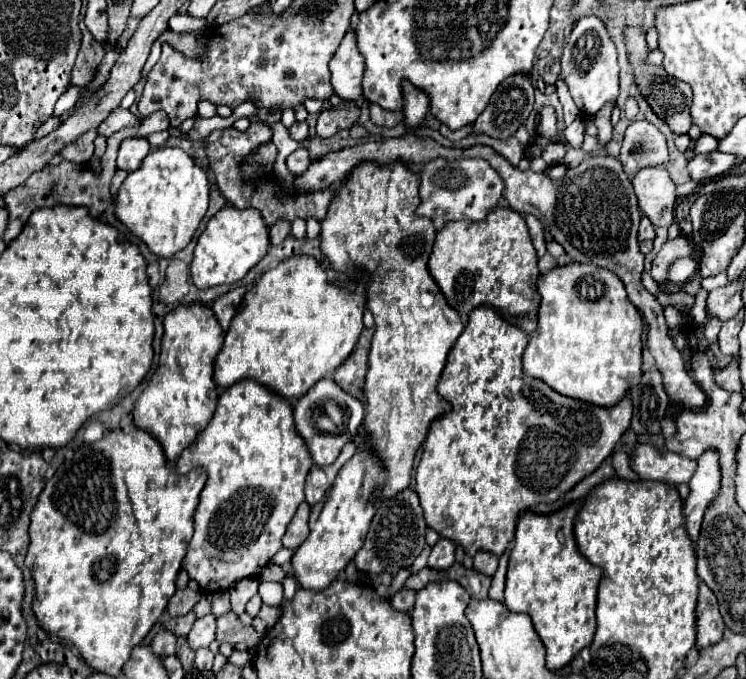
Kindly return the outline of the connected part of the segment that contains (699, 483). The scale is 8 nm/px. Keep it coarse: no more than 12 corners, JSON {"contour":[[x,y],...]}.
{"contour":[[717,452],[697,460],[683,506],[687,534],[697,544],[703,514],[717,496]]}

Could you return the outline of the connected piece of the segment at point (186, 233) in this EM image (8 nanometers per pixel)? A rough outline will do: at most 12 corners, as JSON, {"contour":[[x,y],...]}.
{"contour":[[157,148],[121,184],[115,216],[171,258],[207,212],[205,170]]}

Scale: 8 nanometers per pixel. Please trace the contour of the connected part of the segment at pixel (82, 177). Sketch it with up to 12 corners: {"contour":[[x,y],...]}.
{"contour":[[165,114],[107,139],[101,174],[83,164],[43,168],[5,194],[9,244],[41,206],[85,206],[99,218],[125,138],[167,130]]}

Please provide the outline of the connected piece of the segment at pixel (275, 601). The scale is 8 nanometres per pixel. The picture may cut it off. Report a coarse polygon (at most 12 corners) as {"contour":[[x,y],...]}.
{"contour":[[261,582],[259,596],[269,606],[283,602],[283,586]]}

